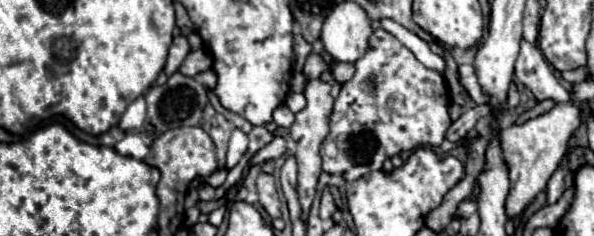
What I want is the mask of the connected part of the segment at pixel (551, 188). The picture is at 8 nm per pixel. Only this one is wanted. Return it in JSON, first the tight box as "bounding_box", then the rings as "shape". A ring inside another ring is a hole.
{"bounding_box":[546,157,568,204],"shape":[[[564,157],[558,165],[558,169],[552,173],[552,177],[548,179],[546,183],[546,197],[547,204],[554,204],[554,201],[558,201],[558,197],[562,197],[564,193],[564,175],[568,173],[568,157]]]}

